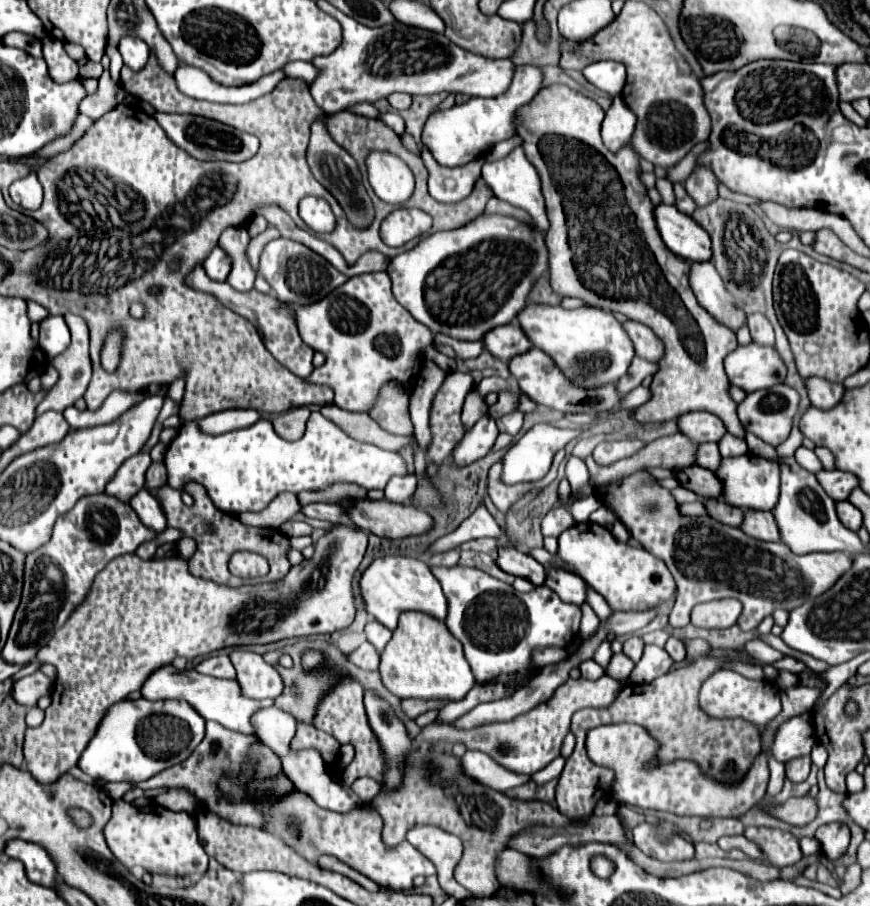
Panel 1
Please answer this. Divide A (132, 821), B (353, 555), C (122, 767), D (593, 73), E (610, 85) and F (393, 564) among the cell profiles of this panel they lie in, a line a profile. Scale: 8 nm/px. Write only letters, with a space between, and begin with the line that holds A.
A
B
C
D E
F

